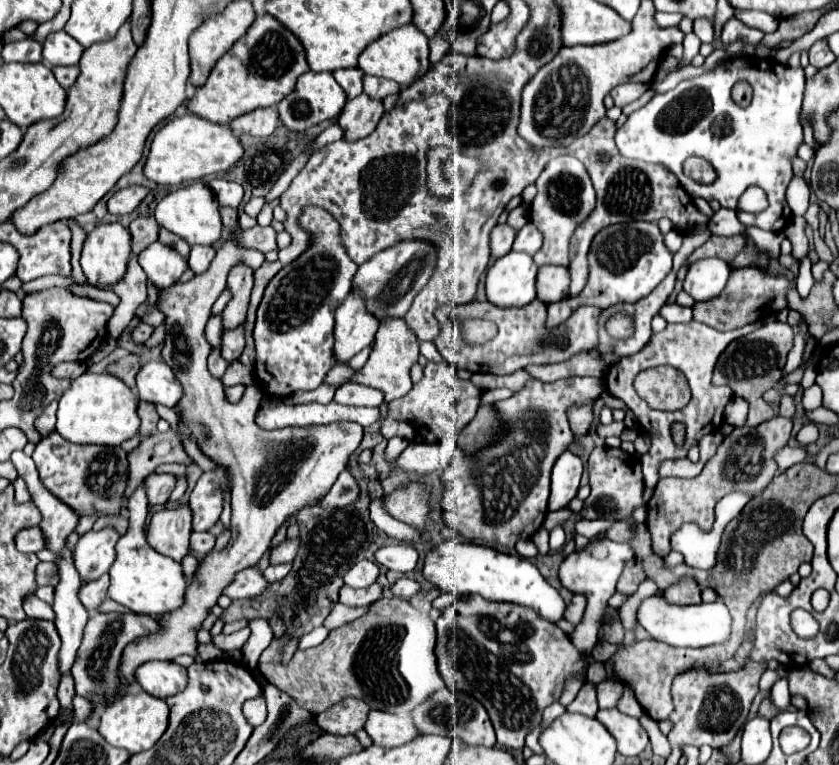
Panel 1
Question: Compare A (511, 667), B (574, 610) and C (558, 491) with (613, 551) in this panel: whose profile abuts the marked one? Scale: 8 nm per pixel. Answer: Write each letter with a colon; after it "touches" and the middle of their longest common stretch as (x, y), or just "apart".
A: touches (576, 647)
B: touches (586, 604)
C: apart

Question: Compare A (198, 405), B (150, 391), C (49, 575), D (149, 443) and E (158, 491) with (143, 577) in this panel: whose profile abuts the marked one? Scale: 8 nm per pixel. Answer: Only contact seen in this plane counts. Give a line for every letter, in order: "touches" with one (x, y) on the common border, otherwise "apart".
A: touches (181, 603)
B: apart
C: apart
D: touches (135, 487)
E: touches (146, 492)

